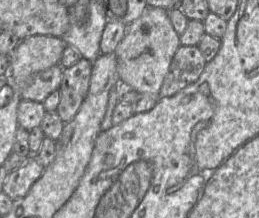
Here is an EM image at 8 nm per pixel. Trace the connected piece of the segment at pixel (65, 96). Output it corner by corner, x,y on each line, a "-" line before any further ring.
81,58
72,67
63,68
56,112
64,124
74,119
88,93
92,66
93,63

